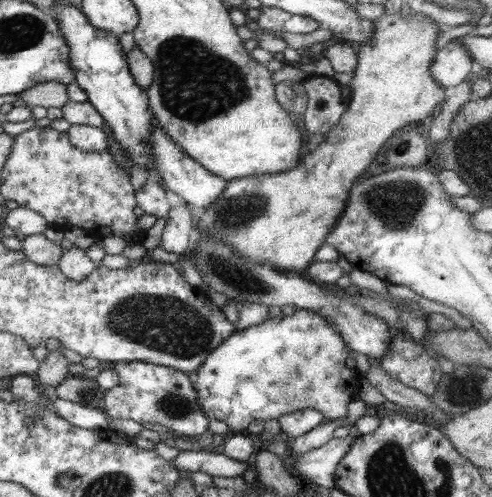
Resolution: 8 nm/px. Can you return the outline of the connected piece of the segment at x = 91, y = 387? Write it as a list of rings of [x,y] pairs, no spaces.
[[[68,376],[56,386],[56,396],[70,402],[77,402],[82,406],[105,410],[103,389],[94,379],[80,376]]]

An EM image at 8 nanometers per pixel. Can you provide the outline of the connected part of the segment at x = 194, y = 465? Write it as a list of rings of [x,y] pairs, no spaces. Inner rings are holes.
[[[210,449],[202,451],[180,451],[172,461],[176,470],[204,472],[211,477],[234,478],[243,477],[248,471],[247,462],[238,462],[224,454],[213,454]]]

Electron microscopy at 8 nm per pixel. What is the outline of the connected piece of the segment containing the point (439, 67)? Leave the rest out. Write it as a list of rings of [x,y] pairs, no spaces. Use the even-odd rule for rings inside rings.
[[[456,39],[436,53],[430,65],[430,74],[436,83],[440,83],[440,87],[450,91],[462,85],[475,66],[471,54],[463,47],[463,42]]]

